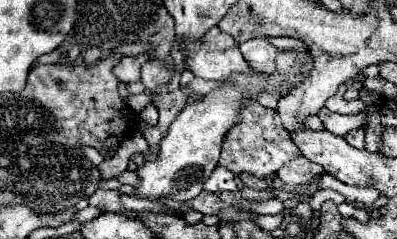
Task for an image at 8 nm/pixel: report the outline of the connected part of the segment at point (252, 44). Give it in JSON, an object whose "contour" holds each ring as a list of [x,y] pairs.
{"contour":[[[265,36],[251,38],[243,44],[239,44],[239,50],[255,72],[261,72],[261,74],[275,74],[277,72],[275,60],[279,56],[279,50]]]}

